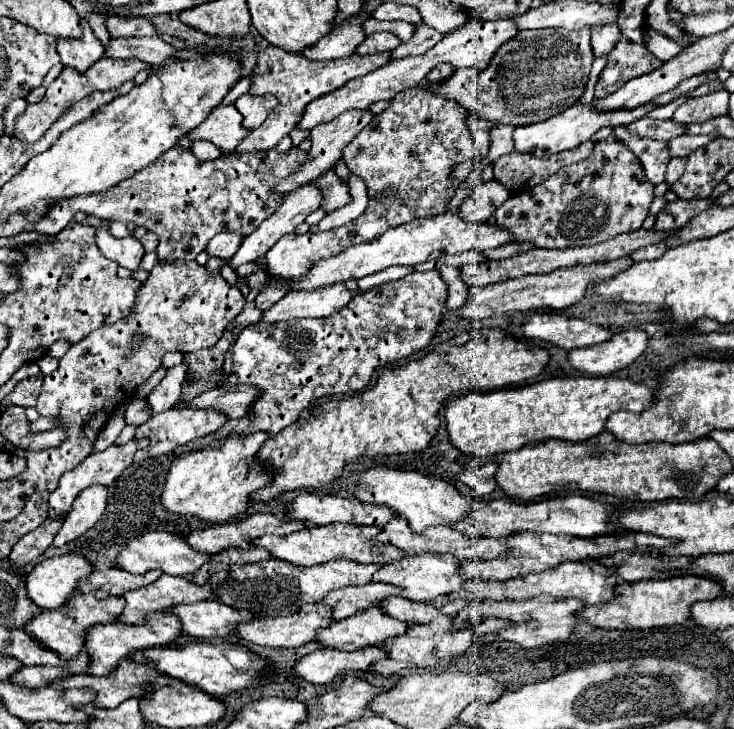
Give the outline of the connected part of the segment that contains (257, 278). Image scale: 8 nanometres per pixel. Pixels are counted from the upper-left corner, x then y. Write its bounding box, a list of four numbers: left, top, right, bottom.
[246,271,268,302]

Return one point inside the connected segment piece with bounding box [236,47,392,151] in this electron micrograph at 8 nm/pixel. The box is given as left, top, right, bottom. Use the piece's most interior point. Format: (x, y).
(295, 80)

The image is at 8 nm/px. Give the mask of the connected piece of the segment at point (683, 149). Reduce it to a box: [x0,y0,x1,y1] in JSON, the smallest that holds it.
[670,135,718,157]

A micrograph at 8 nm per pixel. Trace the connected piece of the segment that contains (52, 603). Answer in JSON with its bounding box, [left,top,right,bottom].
[26,555,92,609]

